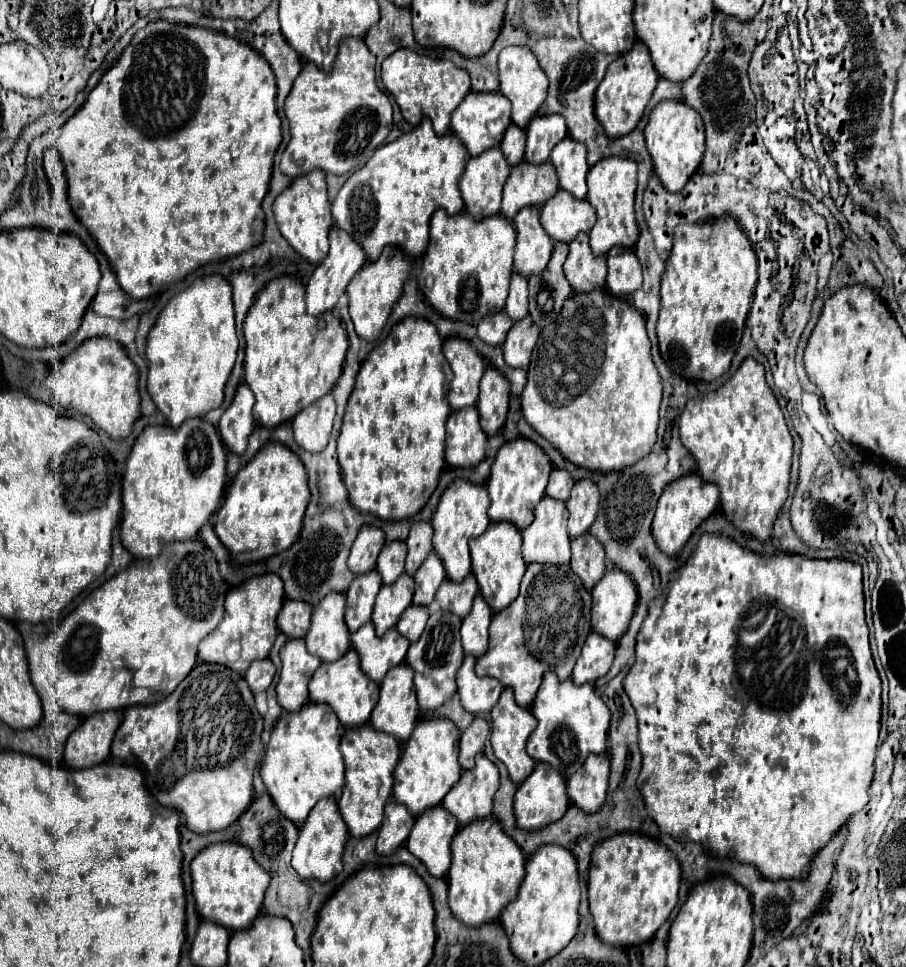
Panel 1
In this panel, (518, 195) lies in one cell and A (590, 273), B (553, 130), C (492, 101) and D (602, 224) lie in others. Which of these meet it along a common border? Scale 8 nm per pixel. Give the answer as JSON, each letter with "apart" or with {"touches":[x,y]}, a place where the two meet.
{"A":"apart","B":{"touches":[535,163]},"C":"apart","D":"apart"}

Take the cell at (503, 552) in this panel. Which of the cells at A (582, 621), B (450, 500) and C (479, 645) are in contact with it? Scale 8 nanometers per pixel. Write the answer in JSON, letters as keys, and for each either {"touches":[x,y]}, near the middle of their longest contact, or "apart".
{"A":{"touches":[517,593]},"B":{"touches":[469,545]},"C":{"touches":[486,602]}}

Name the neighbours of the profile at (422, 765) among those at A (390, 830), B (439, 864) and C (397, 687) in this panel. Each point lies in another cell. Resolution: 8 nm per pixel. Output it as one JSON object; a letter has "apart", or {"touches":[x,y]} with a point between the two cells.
{"A":{"touches":[404,806]},"B":{"touches":[427,809]},"C":{"touches":[410,734]}}

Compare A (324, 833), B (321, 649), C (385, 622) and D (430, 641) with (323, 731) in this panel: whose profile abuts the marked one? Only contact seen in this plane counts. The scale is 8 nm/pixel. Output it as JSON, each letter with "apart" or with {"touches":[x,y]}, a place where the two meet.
{"A":{"touches":[315,805]},"B":"apart","C":"apart","D":"apart"}

